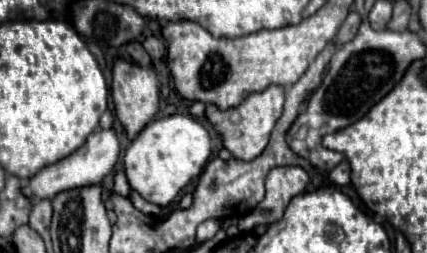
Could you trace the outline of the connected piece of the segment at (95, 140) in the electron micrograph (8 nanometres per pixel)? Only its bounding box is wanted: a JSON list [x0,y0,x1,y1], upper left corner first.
[23,130,119,200]

